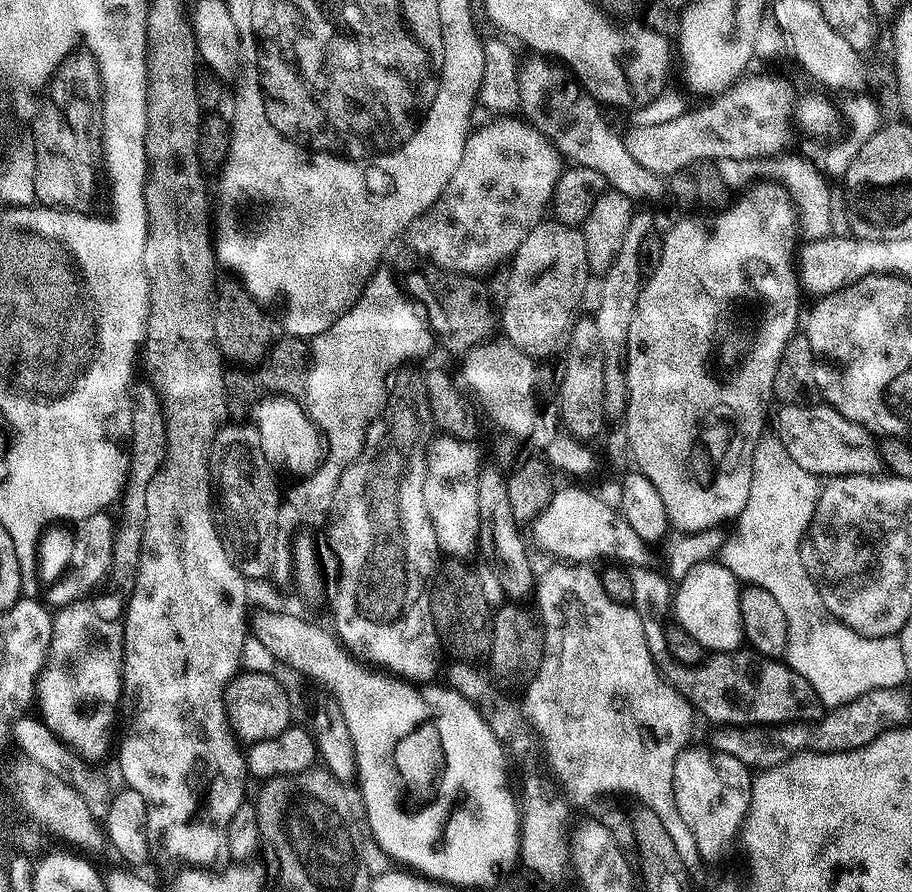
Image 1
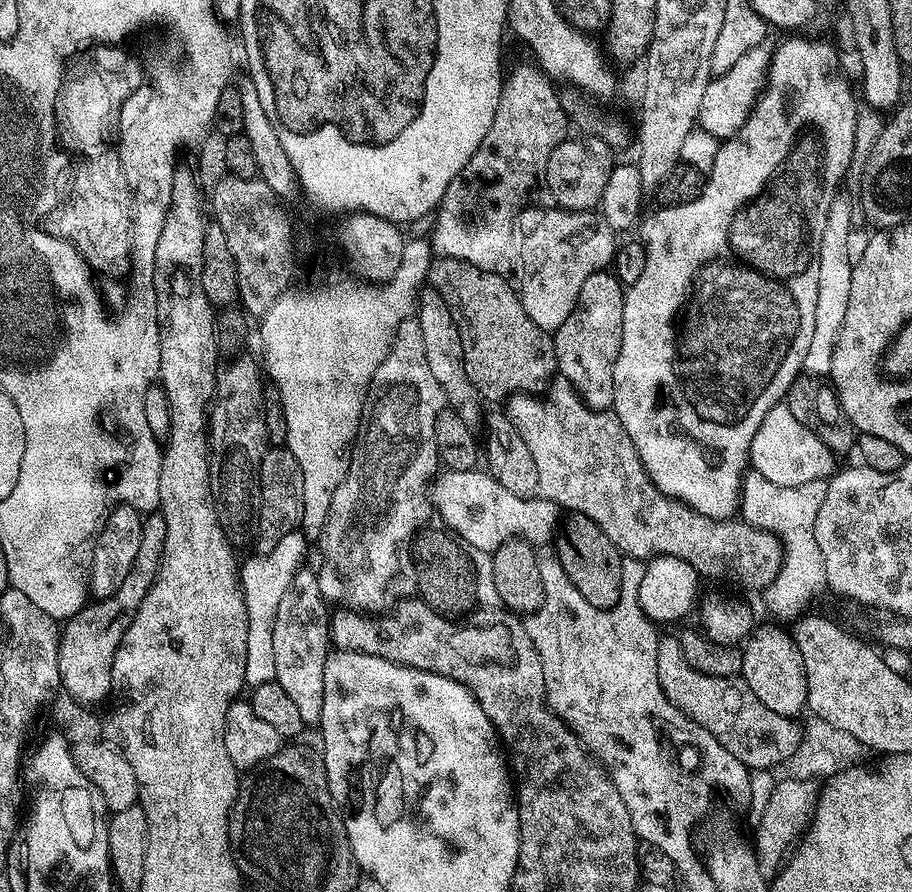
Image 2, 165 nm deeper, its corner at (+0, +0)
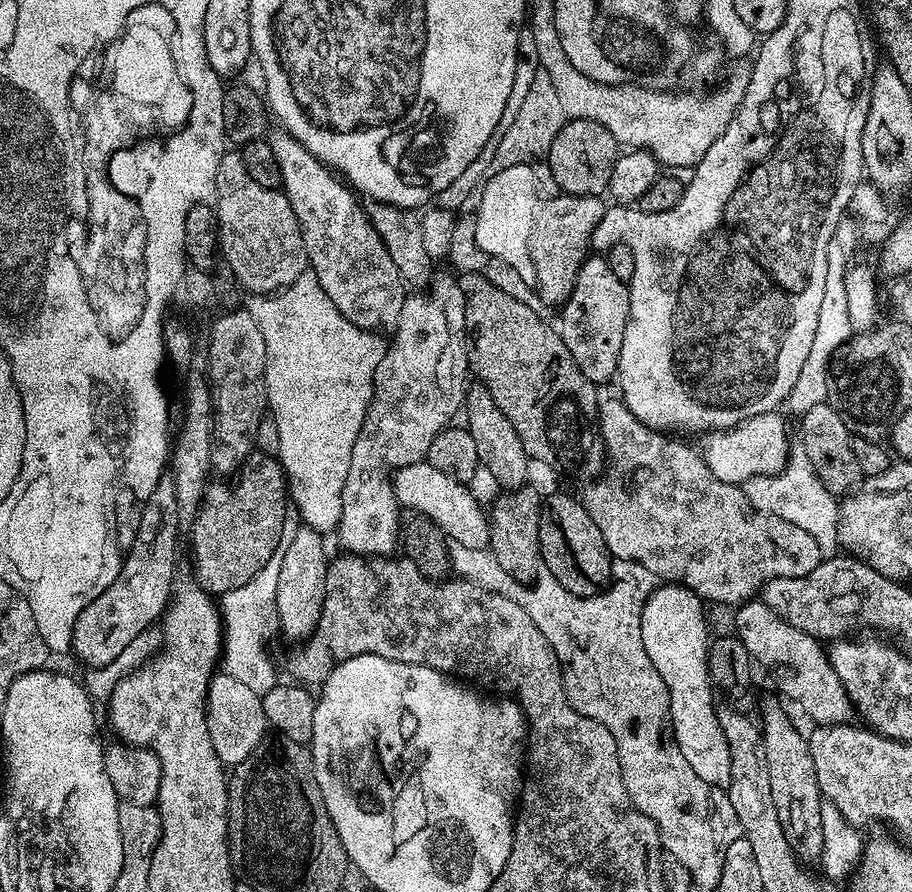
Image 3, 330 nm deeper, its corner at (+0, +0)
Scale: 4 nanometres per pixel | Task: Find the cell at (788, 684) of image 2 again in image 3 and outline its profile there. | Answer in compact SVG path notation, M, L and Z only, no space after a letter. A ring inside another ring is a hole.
M775 695L772 696L765 698L764 706L760 710L761 714L764 715L762 731L764 745L766 746L766 766L770 773L770 794L774 794L774 806L778 809L778 822L782 822L782 834L786 834L786 842L790 842L790 850L794 850L794 854L802 862L809 862L808 860L816 862L819 861L824 845L824 839L822 838L822 806L825 801L820 794L818 774L814 774L814 758L810 758L807 735L803 731L800 733L792 725L787 710L782 706L784 704Z

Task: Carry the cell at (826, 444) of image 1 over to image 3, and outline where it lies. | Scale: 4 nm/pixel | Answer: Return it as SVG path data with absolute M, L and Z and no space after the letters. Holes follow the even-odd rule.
M779 411L763 412L754 418L746 418L727 430L717 430L705 435L702 455L706 466L722 482L743 485L755 476L776 476L788 465L790 443L788 428Z

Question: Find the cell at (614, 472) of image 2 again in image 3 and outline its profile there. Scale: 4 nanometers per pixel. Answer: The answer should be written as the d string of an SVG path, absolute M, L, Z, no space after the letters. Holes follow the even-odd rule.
M613 398L613 400L601 399L599 401L598 431L604 445L606 471L602 478L585 487L588 489L585 490L584 496L582 495L582 503L584 509L590 514L590 518L594 518L594 526L598 526L598 530L602 530L602 538L606 538L608 553L617 561L633 560L636 563L633 565L639 566L643 571L651 574L653 578L659 578L661 581L673 584L684 584L690 590L694 590L694 594L698 594L700 599L705 602L713 600L716 604L732 604L732 606L739 606L752 600L763 589L764 585L769 584L774 578L805 576L810 574L810 570L814 570L814 566L820 564L822 557L818 542L814 542L814 538L810 534L806 534L806 530L794 526L794 522L786 522L786 518L778 518L774 514L766 514L765 512L756 512L754 506L750 506L741 485L722 482L718 478L714 478L714 474L706 466L703 455L697 449L695 452L690 445L683 444L680 440L671 440L673 438L671 435L647 428L642 422L638 422L638 418L634 418L634 414L630 414L630 410L624 405L623 400Z

